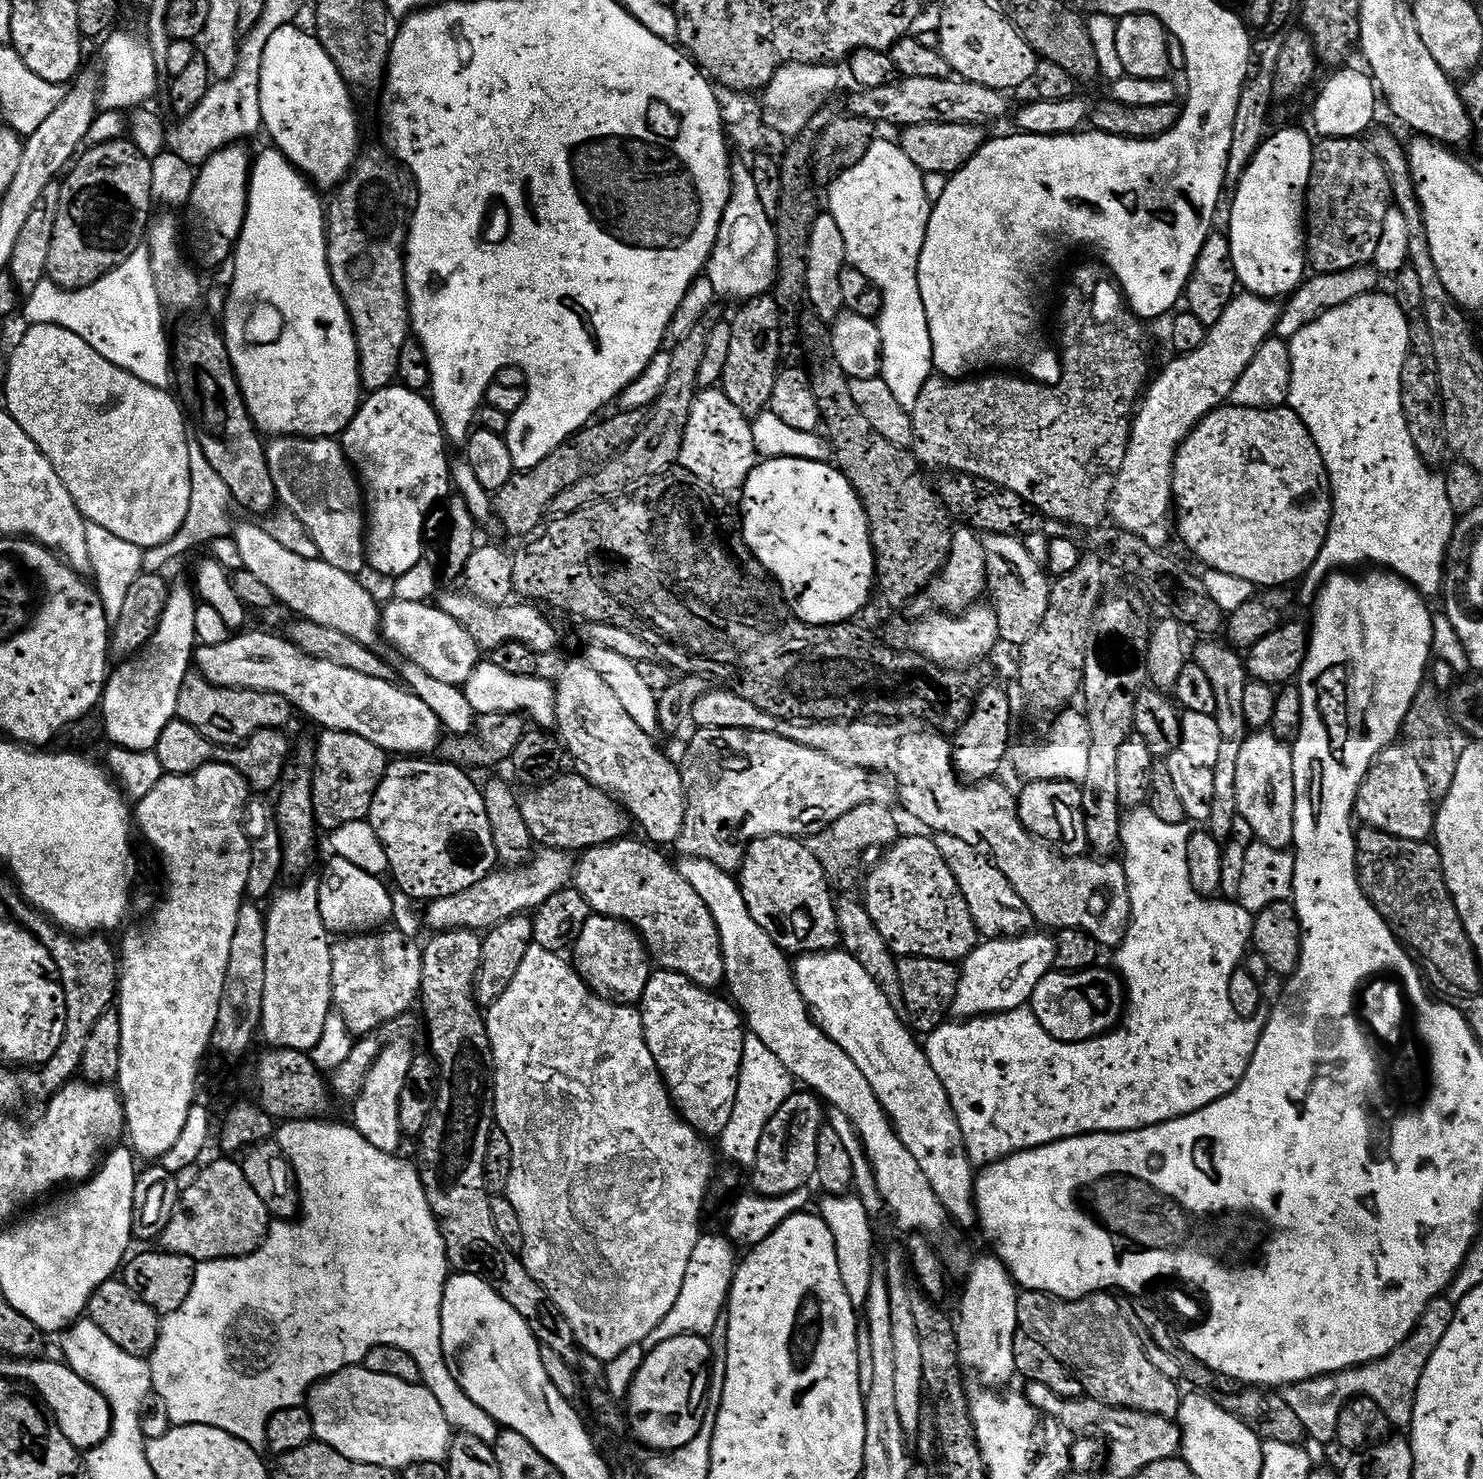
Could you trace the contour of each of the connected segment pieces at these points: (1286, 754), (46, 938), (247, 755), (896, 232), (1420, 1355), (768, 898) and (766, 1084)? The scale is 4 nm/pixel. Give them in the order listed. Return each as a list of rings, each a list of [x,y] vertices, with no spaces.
[[[1270,730],[1253,731],[1238,757],[1238,815],[1250,822],[1257,841],[1291,849],[1295,838],[1294,758],[1291,747]]]
[[[9,887],[7,907],[13,916],[21,922],[26,922],[29,932],[35,934],[50,950],[50,958],[58,966],[60,982],[64,985],[66,994],[66,1034],[64,1035],[63,1051],[81,1051],[90,1034],[94,1030],[94,1022],[102,1018],[104,1012],[113,1007],[118,996],[118,952],[112,949],[112,944],[100,934],[88,934],[83,938],[77,938],[72,934],[62,934],[43,912],[37,912],[23,896],[20,895],[19,888]]]
[[[174,719],[166,730],[162,730],[162,738],[158,738],[154,749],[158,761],[169,776],[190,776],[207,764],[228,764],[238,770],[248,779],[249,789],[268,792],[276,783],[279,785],[285,779],[284,767],[293,755],[293,745],[288,745],[287,731],[278,728],[258,730],[245,744],[239,746],[225,746],[210,742],[194,726],[190,726],[180,719]]]
[[[895,139],[873,140],[870,150],[866,150],[866,158],[858,162],[846,174],[842,174],[830,187],[828,192],[827,215],[838,222],[838,230],[842,230],[842,242],[846,242],[847,263],[851,267],[862,270],[884,299],[884,305],[878,317],[882,334],[882,358],[880,371],[886,386],[890,386],[894,398],[899,404],[911,410],[918,402],[918,394],[922,394],[922,386],[932,379],[932,343],[930,342],[930,326],[926,322],[926,306],[922,306],[922,294],[918,286],[918,262],[922,254],[922,246],[926,242],[926,230],[932,217],[932,204],[926,198],[924,173],[906,158]]]
[[[1437,1298],[1426,1310],[1420,1325],[1412,1331],[1412,1337],[1402,1342],[1402,1346],[1398,1346],[1384,1360],[1373,1360],[1371,1364],[1348,1368],[1334,1376],[1319,1376],[1314,1380],[1287,1385],[1282,1392],[1284,1401],[1302,1422],[1305,1437],[1309,1441],[1317,1440],[1320,1444],[1333,1443],[1342,1410],[1351,1400],[1360,1396],[1365,1396],[1370,1402],[1378,1402],[1378,1406],[1382,1406],[1384,1413],[1391,1419],[1393,1429],[1407,1429],[1414,1418],[1414,1406],[1422,1374],[1434,1350],[1438,1350],[1438,1342],[1446,1338],[1446,1330],[1450,1330],[1450,1322],[1454,1322],[1455,1313],[1456,1304],[1453,1301]]]
[[[764,836],[748,847],[738,869],[738,883],[742,898],[750,910],[750,918],[770,934],[770,938],[785,954],[830,952],[841,943],[840,925],[836,918],[836,900],[828,887],[830,881],[824,874],[819,855],[807,848],[803,839],[795,836]]]
[[[751,1034],[745,1035],[742,1046],[742,1066],[738,1082],[738,1098],[734,1102],[734,1114],[730,1114],[730,1123],[718,1137],[718,1144],[724,1151],[725,1161],[739,1166],[741,1169],[751,1169],[758,1158],[758,1142],[762,1138],[762,1130],[766,1130],[766,1122],[774,1118],[778,1106],[786,1102],[794,1091],[794,1081],[791,1074],[778,1062],[778,1058],[766,1047],[762,1038]]]

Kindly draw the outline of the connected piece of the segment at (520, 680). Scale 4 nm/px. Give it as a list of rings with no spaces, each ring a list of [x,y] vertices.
[[[481,662],[477,664],[475,670],[470,674],[470,678],[462,687],[470,706],[480,716],[489,716],[495,712],[514,712],[523,714],[531,723],[533,720],[536,723],[533,725],[537,729],[552,730],[557,727],[556,689],[552,680],[540,679],[539,675],[515,676],[514,674],[506,674],[506,670],[501,670],[491,662]]]

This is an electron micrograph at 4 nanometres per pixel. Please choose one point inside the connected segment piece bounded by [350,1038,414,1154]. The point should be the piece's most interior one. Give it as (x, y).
(375, 1110)

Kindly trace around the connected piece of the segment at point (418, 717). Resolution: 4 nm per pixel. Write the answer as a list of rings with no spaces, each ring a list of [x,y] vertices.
[[[241,631],[239,634],[229,635],[226,642],[218,642],[218,646],[197,647],[194,657],[195,671],[205,676],[211,684],[220,688],[245,688],[251,692],[268,692],[278,694],[290,702],[297,713],[309,716],[321,729],[330,732],[349,732],[366,738],[366,742],[374,742],[384,752],[396,754],[400,748],[400,740],[412,740],[417,753],[430,754],[437,749],[442,739],[440,720],[407,687],[399,683],[391,684],[379,678],[370,678],[365,674],[358,674],[355,670],[348,670],[337,663],[319,660],[318,657],[307,656],[284,636],[278,637],[268,632]]]

